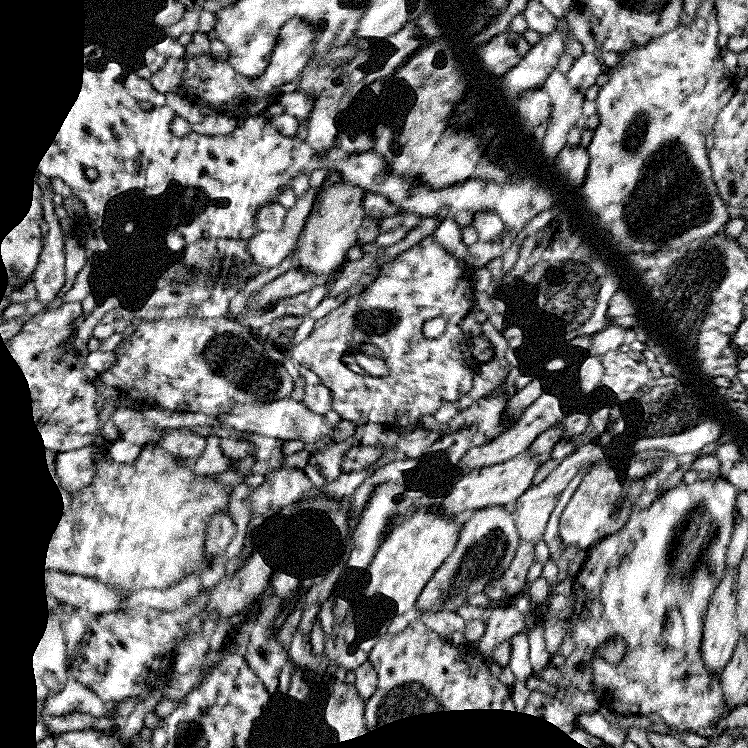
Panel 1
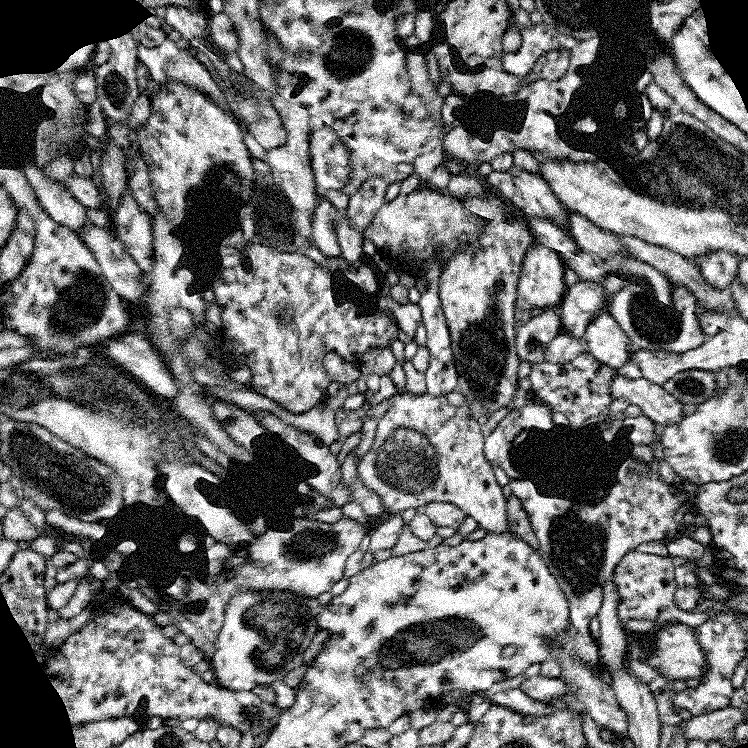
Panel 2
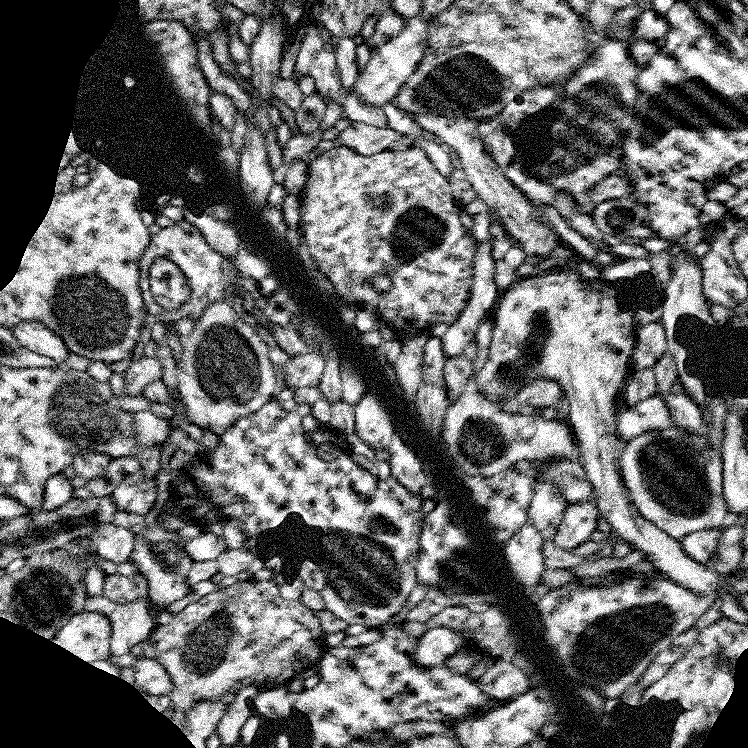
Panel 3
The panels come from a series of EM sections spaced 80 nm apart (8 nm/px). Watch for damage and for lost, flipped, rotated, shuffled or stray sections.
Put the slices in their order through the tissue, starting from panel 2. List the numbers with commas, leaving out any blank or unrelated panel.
2, 1, 3

